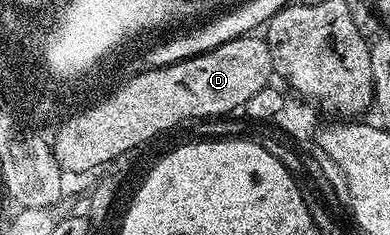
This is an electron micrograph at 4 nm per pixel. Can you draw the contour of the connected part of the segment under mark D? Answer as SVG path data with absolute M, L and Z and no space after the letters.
M255 33L225 41L225 45L217 45L217 49L177 61L168 67L148 67L140 72L128 83L121 84L112 95L104 94L98 101L92 102L87 115L79 115L79 123L75 123L75 135L67 135L67 139L59 143L59 159L63 159L67 167L75 167L75 171L79 171L79 167L87 167L87 163L99 163L115 155L115 152L142 148L146 134L182 128L190 119L211 119L214 115L227 115L235 110L238 112L245 107L249 97L256 96L273 79L266 41Z

